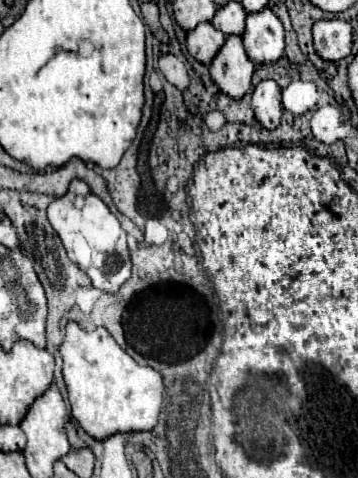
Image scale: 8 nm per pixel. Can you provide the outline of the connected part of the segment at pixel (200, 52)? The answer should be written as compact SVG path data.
M209 21L199 23L193 31L187 31L187 51L197 61L209 65L215 53L225 43L225 33L215 29Z

